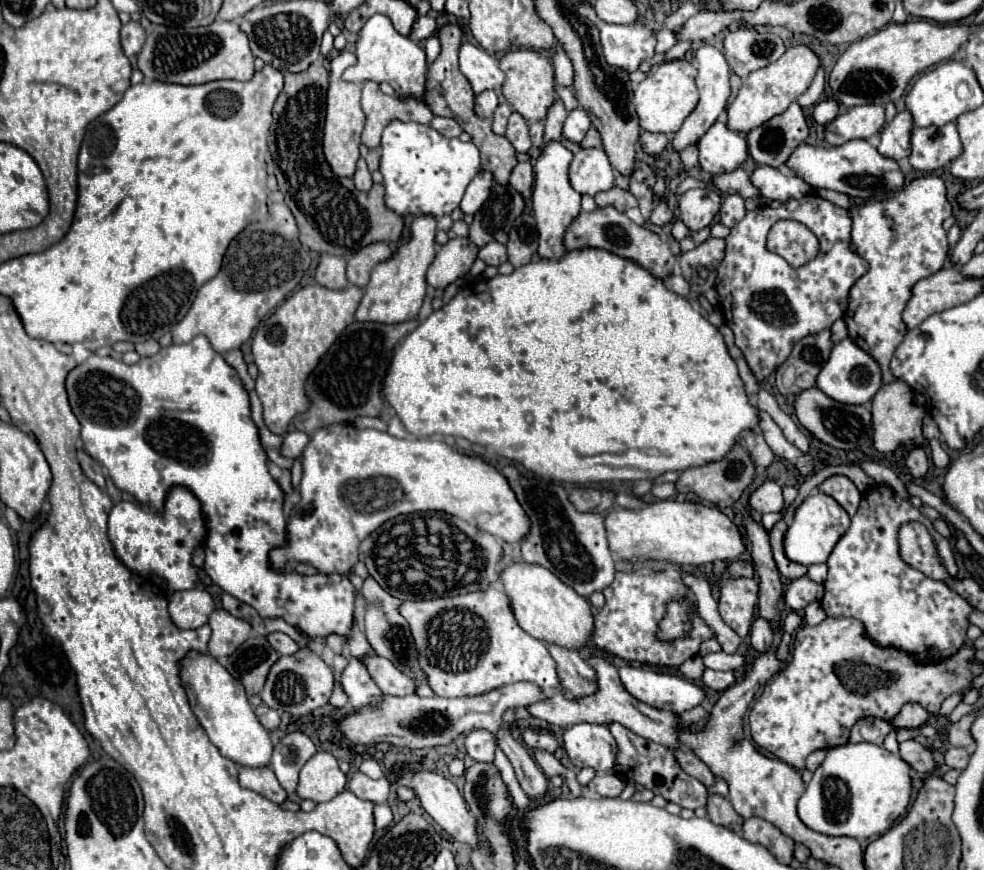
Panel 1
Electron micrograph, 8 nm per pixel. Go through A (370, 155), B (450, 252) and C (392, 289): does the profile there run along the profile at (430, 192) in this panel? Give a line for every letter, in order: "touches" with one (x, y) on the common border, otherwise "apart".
A: touches (379, 159)
B: apart
C: touches (427, 214)

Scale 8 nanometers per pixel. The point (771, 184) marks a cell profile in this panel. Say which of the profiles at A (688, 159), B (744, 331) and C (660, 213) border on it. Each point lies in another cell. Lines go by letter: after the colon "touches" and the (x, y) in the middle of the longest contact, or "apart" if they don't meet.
A: apart
B: touches (797, 198)
C: apart

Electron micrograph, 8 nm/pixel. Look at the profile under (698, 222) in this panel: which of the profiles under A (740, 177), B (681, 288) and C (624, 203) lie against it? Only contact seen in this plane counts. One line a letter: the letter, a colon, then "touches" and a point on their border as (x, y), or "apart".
A: touches (717, 190)
B: apart
C: apart

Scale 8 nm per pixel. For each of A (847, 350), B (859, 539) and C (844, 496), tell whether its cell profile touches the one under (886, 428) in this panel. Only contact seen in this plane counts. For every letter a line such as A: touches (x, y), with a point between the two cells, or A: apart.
A: touches (875, 394)
B: apart
C: apart

